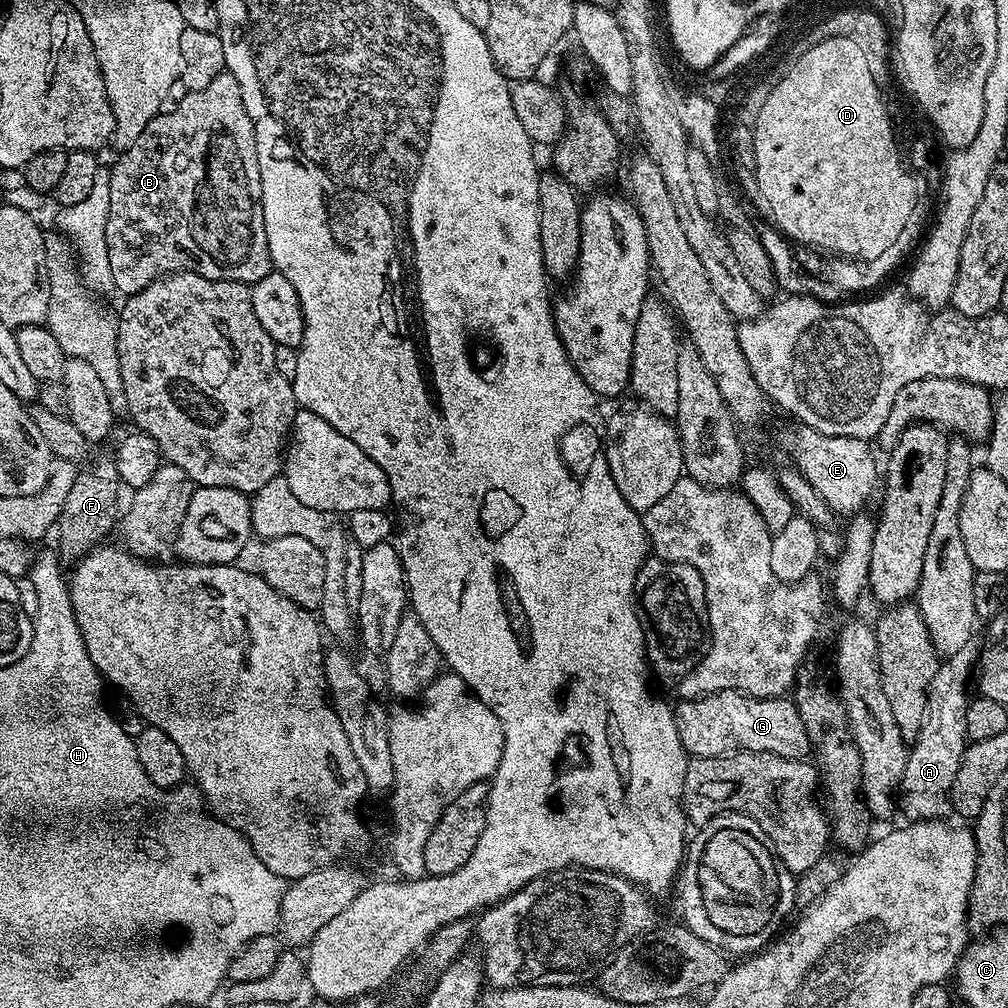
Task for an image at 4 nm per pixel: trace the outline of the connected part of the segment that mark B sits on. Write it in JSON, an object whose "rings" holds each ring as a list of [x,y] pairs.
{"rings":[[[222,71],[210,86],[202,86],[202,90],[188,91],[178,110],[170,114],[160,114],[148,123],[146,130],[134,138],[134,142],[119,153],[116,164],[111,165],[110,174],[110,214],[106,218],[106,246],[108,247],[108,265],[112,275],[111,287],[124,292],[125,297],[146,290],[150,282],[168,276],[171,272],[197,272],[211,280],[237,280],[249,286],[258,283],[266,274],[274,269],[270,256],[270,246],[266,238],[266,222],[264,208],[260,204],[262,198],[262,182],[260,167],[256,153],[256,131],[252,125],[250,114],[246,114],[246,106],[242,102],[242,86],[238,86],[238,78],[230,71]]]}

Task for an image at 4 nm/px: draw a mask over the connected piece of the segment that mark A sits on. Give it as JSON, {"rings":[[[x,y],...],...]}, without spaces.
{"rings":[[[967,644],[962,646],[962,650],[958,650],[958,654],[943,657],[940,669],[936,671],[934,678],[930,678],[924,721],[916,739],[911,741],[906,770],[898,789],[899,811],[904,811],[909,816],[909,821],[944,820],[952,812],[954,778],[964,757],[964,749],[969,743],[966,734],[966,710],[970,699],[968,684],[970,688],[974,669],[982,655],[982,648],[978,644]]]}

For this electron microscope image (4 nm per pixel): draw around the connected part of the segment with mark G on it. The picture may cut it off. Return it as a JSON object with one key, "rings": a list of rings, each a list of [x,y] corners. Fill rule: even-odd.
{"rings":[[[730,691],[715,692],[696,700],[680,700],[677,705],[674,715],[678,734],[689,757],[726,756],[730,752],[773,752],[782,758],[803,760],[811,753],[812,743],[806,734],[806,726],[802,726],[802,718],[791,699],[745,696],[743,692]]]}

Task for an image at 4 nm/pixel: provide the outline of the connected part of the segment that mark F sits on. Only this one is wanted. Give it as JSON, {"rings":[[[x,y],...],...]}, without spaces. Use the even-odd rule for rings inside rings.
{"rings":[[[111,455],[94,461],[89,468],[81,467],[77,471],[74,478],[74,486],[70,489],[70,494],[66,498],[66,506],[62,506],[62,514],[58,521],[58,532],[60,528],[60,548],[58,547],[58,555],[65,565],[75,566],[79,564],[80,559],[88,555],[95,548],[101,547],[107,541],[104,539],[111,532],[114,532],[118,524],[118,517],[122,512],[120,492],[122,493],[122,485],[120,483],[120,475],[118,474],[118,466]]]}

